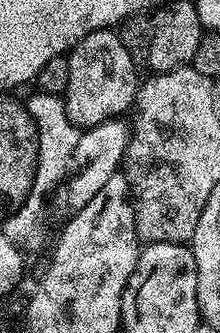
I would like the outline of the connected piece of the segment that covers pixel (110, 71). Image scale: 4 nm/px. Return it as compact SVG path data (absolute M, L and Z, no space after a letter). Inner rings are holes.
M115 29L90 32L77 46L72 47L67 59L70 80L62 97L66 112L75 126L97 126L119 119L133 109L138 93L138 63L131 58Z

